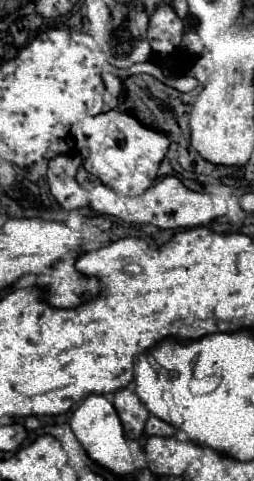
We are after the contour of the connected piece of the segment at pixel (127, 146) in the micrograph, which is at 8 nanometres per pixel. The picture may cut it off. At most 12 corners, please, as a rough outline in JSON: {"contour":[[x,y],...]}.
{"contour":[[121,111],[83,119],[85,169],[119,195],[157,179],[169,137]]}

